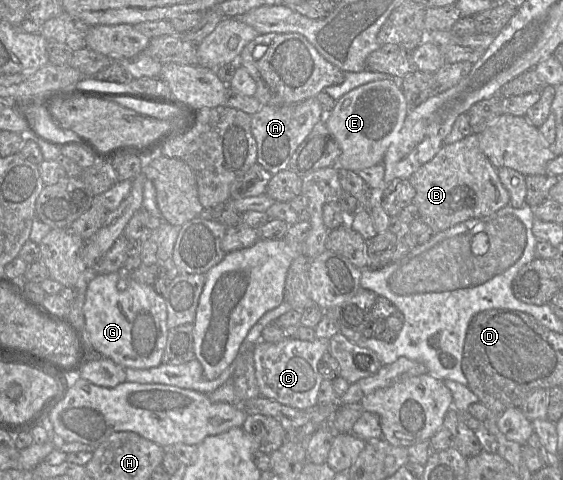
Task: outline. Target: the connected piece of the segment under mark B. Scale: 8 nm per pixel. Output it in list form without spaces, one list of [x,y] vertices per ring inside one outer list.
[[[470,134],[452,144],[443,144],[438,153],[408,180],[415,190],[412,202],[418,209],[419,218],[434,233],[442,232],[470,219],[489,216],[510,203],[509,193],[500,182],[496,168],[480,150],[479,138],[476,134]]]

